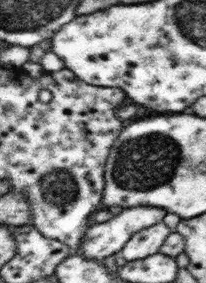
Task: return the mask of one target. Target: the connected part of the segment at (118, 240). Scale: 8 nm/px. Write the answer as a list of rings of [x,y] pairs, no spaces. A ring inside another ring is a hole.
[[[155,207],[123,209],[110,221],[95,223],[87,228],[79,254],[85,259],[100,262],[107,256],[120,253],[134,233],[158,224],[166,214],[163,209]]]

